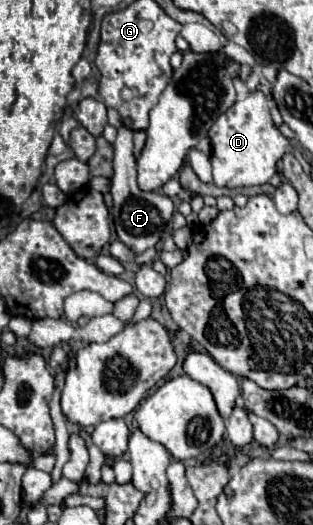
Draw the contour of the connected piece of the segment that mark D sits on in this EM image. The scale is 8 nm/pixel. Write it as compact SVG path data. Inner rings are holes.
M253 92L225 110L211 126L209 138L213 144L213 182L215 186L223 188L267 184L269 178L277 172L275 166L281 154L291 152L291 142L275 128L271 120L267 98L263 96L263 92Z

